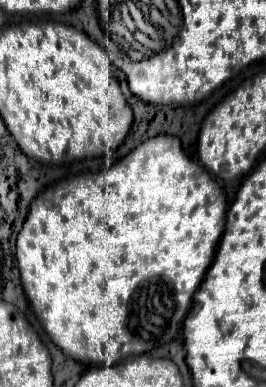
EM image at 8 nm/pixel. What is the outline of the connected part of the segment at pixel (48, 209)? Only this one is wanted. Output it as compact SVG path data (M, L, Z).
M158 134L136 146L130 154L126 154L116 166L100 172L86 172L78 174L74 178L62 180L52 188L42 190L30 204L26 222L18 234L16 240L16 258L20 268L20 278L24 292L42 322L44 330L52 338L52 342L70 358L82 362L82 364L116 364L124 360L126 356L136 356L142 352L148 352L164 342L172 342L182 326L184 316L188 314L188 308L192 304L192 296L196 288L200 286L208 266L212 264L214 250L218 246L218 240L224 230L224 214L226 214L226 196L222 188L216 184L216 180L210 176L206 168L200 168L198 162L194 162L182 148L180 140L170 134Z

